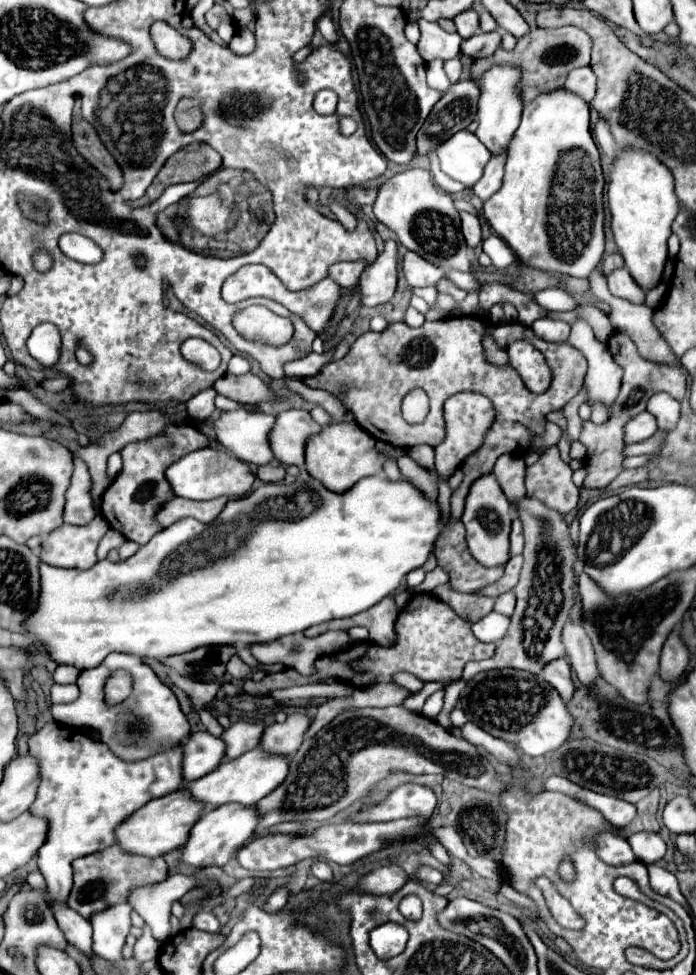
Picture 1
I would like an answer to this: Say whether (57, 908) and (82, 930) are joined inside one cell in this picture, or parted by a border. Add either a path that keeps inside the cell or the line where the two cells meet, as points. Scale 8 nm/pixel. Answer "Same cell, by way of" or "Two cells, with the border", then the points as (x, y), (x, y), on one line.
Same cell, by way of (68, 922)

